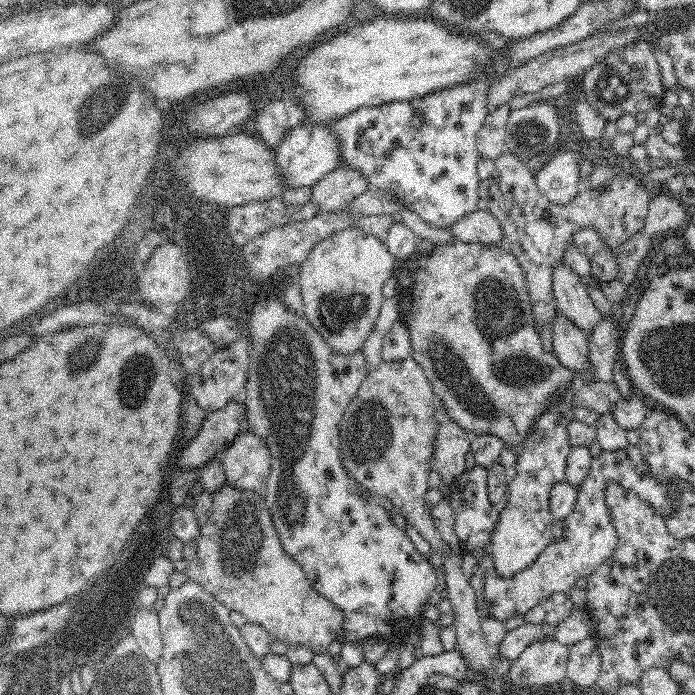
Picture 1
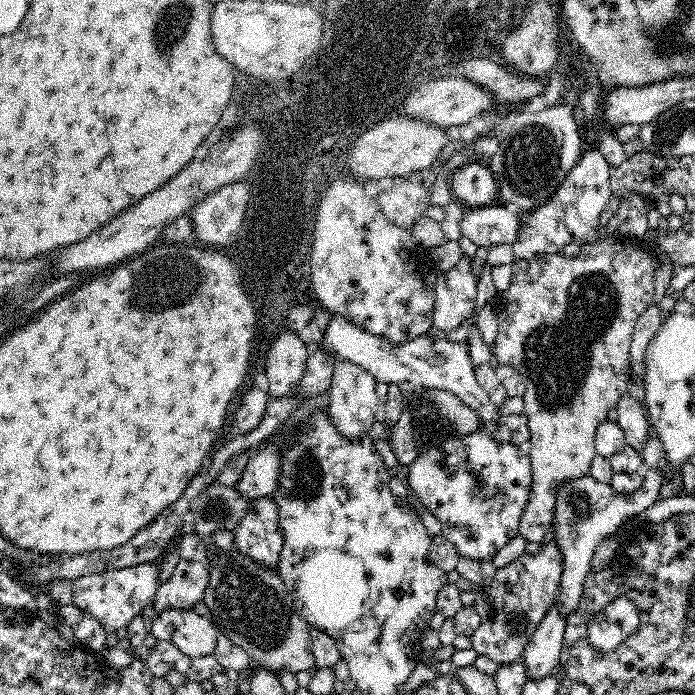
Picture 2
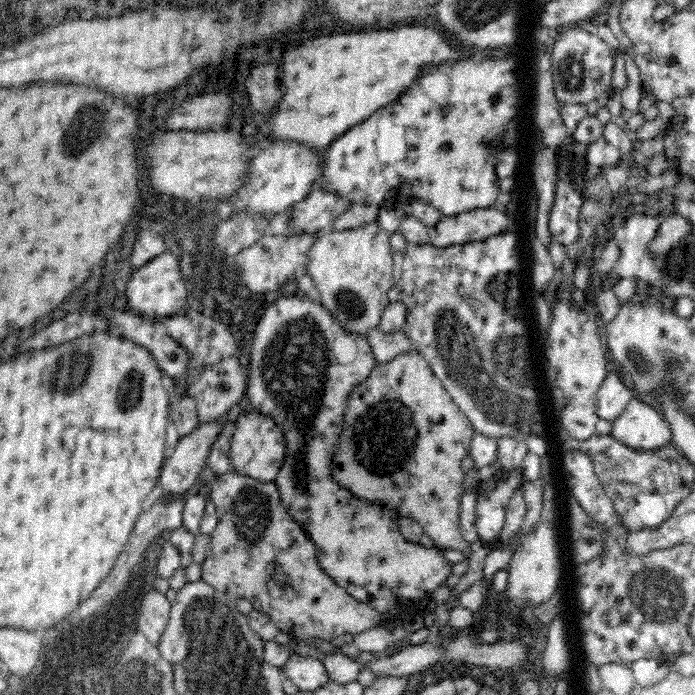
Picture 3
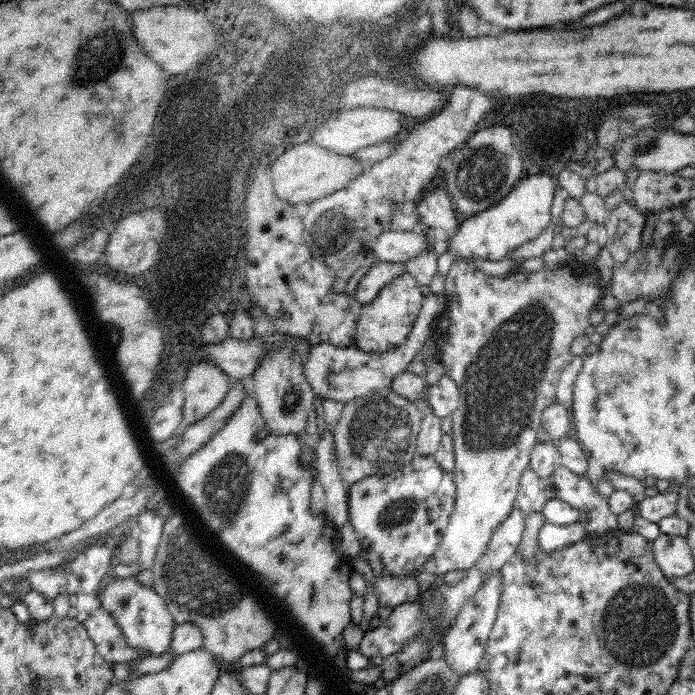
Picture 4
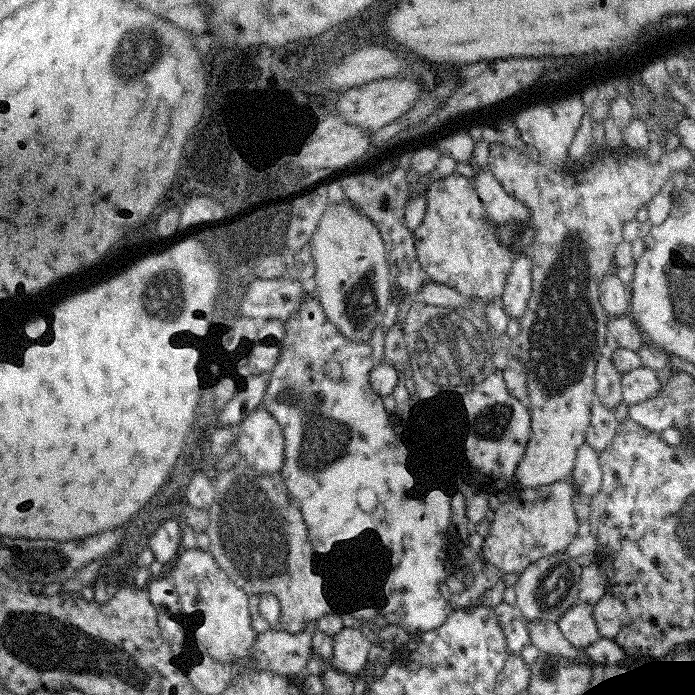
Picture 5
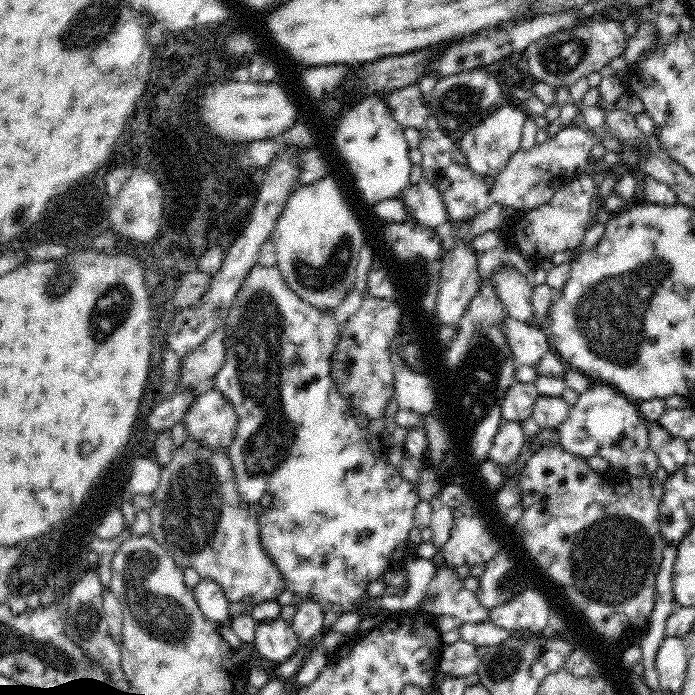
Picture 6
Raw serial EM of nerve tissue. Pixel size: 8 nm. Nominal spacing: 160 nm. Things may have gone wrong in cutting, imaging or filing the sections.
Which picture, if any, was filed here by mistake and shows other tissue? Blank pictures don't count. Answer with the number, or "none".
none

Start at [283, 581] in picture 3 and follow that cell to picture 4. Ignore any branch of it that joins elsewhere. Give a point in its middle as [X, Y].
[201, 585]

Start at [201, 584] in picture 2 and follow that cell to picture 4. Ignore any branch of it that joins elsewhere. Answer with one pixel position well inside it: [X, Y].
[151, 525]

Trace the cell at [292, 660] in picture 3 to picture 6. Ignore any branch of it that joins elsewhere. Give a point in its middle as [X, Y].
[274, 639]

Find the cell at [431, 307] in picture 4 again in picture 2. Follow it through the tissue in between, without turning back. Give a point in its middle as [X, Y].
[435, 363]

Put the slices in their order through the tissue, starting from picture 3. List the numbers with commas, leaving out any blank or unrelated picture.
3, 1, 6, 5, 4, 2

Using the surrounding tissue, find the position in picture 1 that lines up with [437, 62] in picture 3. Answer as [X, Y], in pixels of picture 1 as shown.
[415, 63]

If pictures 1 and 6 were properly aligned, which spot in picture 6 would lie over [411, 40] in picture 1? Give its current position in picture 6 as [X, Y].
[335, 3]

